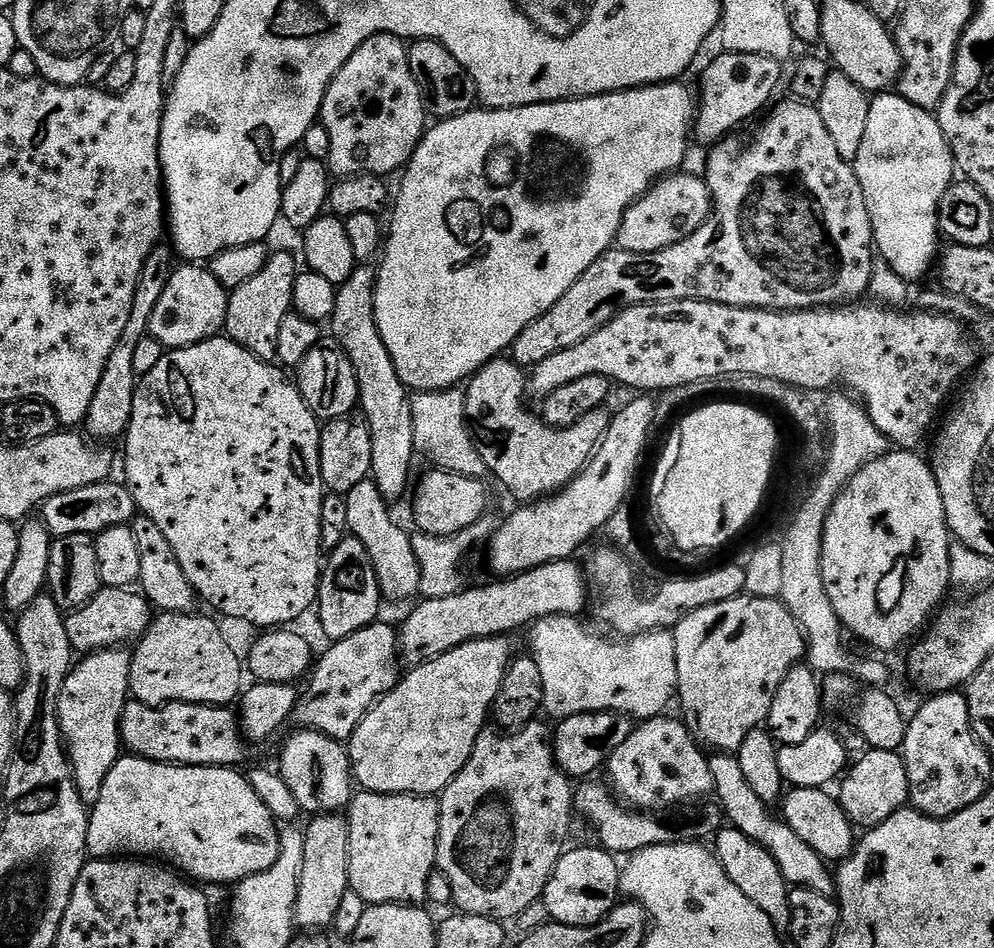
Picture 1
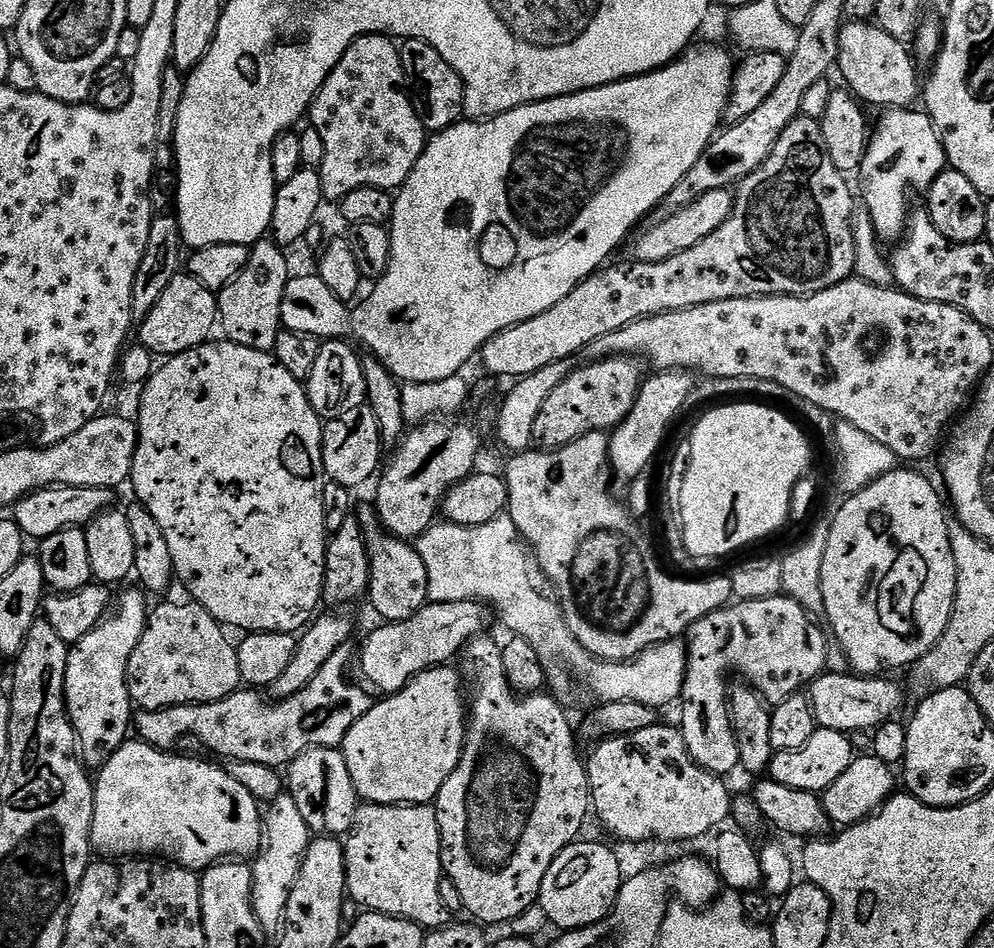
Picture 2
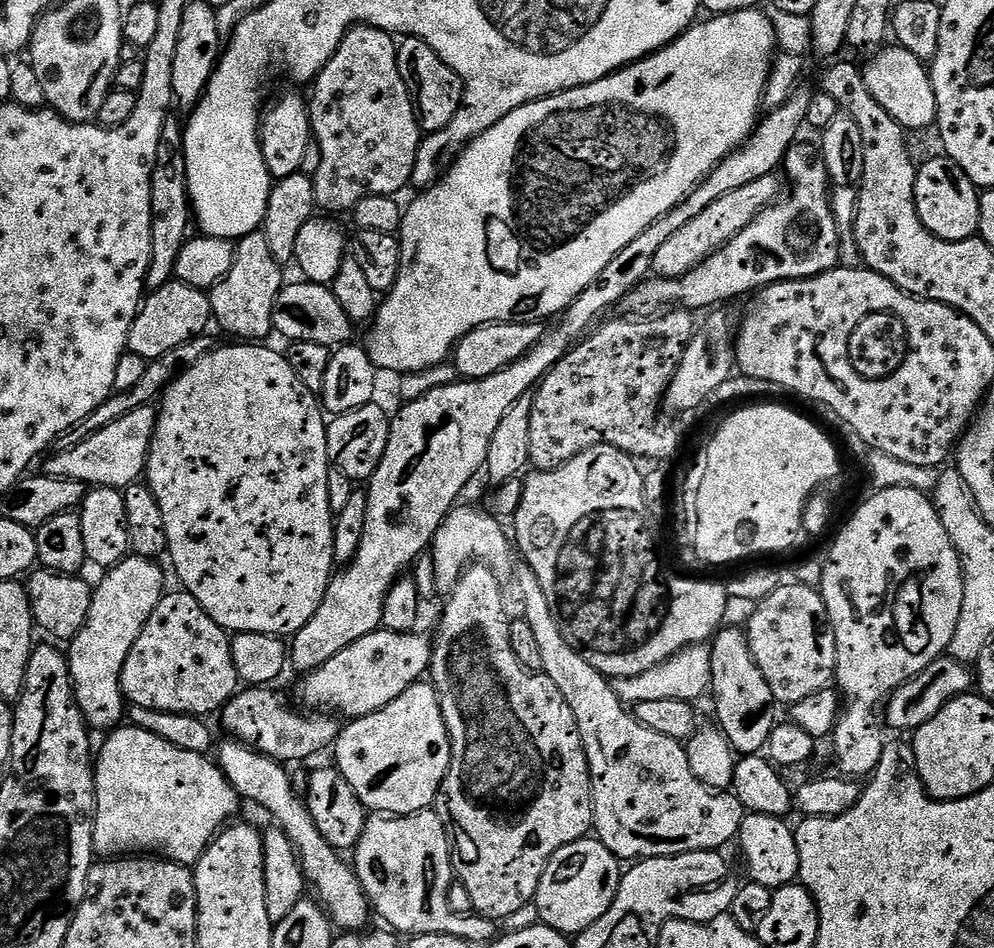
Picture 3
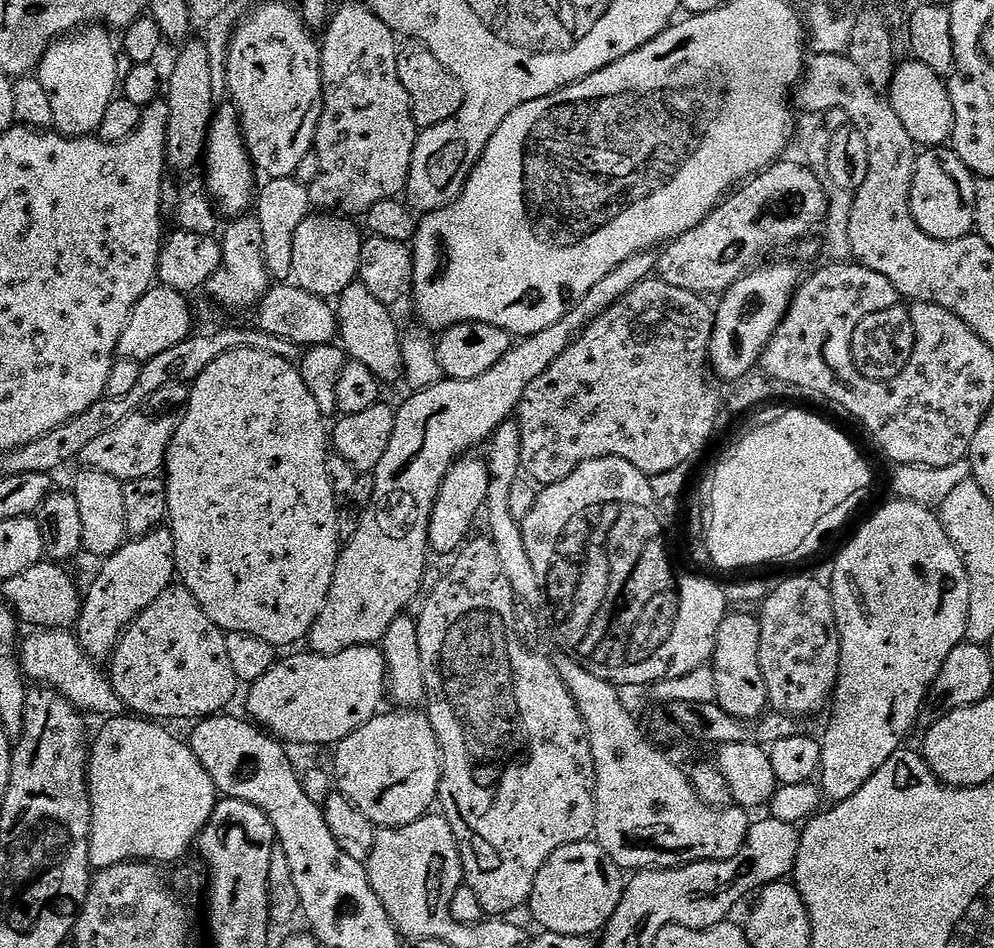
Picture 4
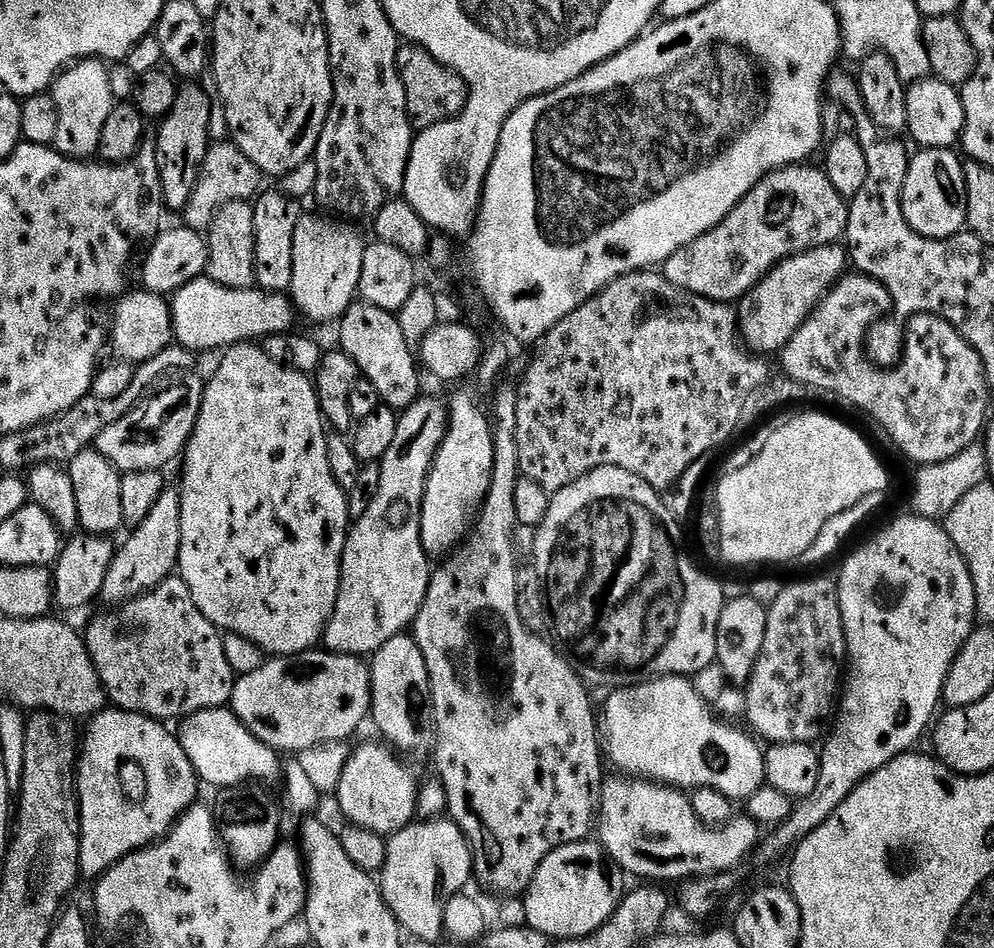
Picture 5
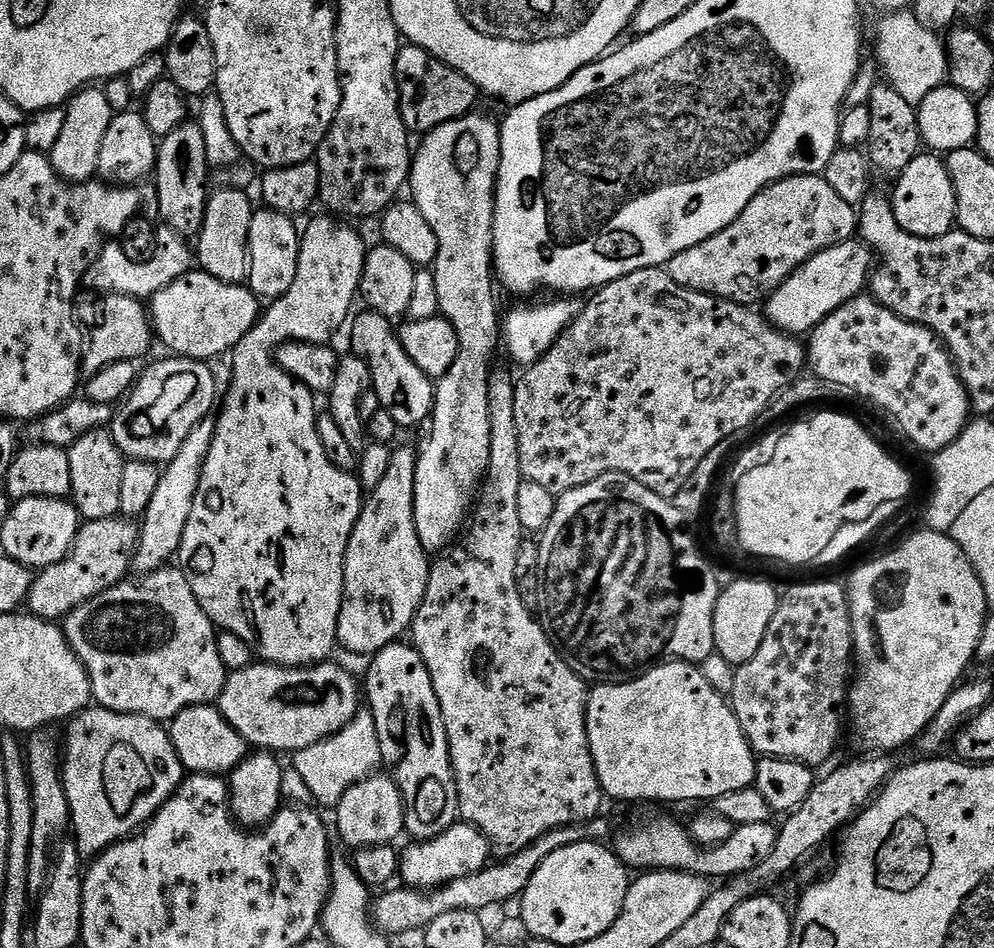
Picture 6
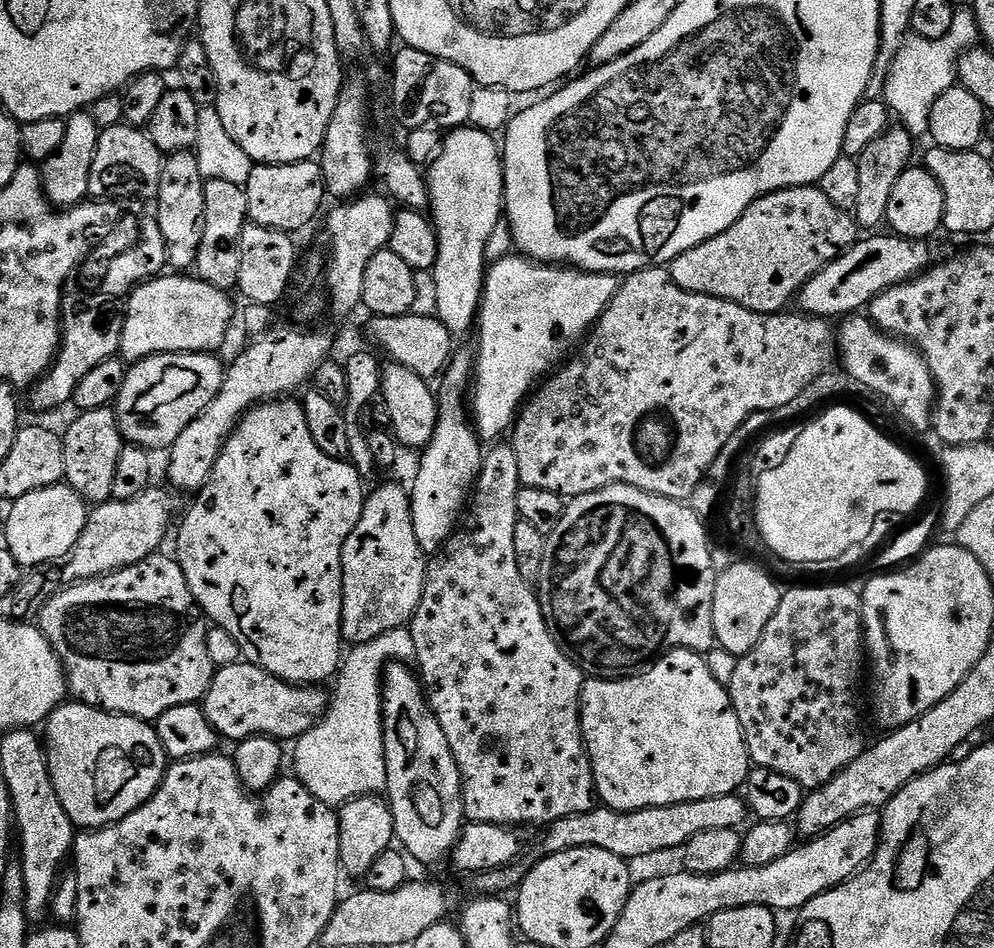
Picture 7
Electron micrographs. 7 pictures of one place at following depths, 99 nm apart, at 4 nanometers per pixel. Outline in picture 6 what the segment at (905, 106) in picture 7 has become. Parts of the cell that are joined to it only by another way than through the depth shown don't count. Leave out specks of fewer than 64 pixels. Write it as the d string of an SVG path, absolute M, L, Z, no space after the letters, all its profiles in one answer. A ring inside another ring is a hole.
M910 10L889 12L883 17L880 33L876 36L875 59L882 69L883 79L906 98L906 102L919 106L936 88L948 78L948 50L945 41L937 33L922 27Z

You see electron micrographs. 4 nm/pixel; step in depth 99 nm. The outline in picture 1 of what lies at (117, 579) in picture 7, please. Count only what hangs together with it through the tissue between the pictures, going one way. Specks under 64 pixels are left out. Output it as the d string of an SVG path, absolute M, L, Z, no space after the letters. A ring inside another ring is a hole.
M195 611L160 612L135 645L128 687L138 702L151 708L163 704L228 706L241 695L246 680L241 653L239 656L228 645L227 638L210 617L196 615Z

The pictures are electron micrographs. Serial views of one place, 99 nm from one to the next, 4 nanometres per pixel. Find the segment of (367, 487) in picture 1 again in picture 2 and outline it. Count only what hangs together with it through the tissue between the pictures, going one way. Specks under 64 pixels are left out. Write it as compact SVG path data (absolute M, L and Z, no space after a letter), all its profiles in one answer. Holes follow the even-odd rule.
M371 503L364 504L361 508L359 505L358 519L366 538L368 561L370 562L367 603L372 603L372 608L381 616L379 618L381 621L397 624L408 620L429 603L426 566L409 541L401 540L400 537L392 535L385 528Z

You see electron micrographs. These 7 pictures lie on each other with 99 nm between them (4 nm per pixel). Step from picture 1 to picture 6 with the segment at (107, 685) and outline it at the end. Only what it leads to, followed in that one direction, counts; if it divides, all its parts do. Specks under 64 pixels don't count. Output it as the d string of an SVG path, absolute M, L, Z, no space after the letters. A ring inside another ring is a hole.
M215 419L200 420L198 426L194 426L194 430L190 430L190 434L186 434L186 442L182 442L178 454L174 454L174 458L163 465L154 499L150 501L150 506L144 511L142 523L139 525L140 542L136 545L136 558L134 561L134 568L135 571L138 570L137 573L143 574L153 572L156 568L163 568L171 561L168 560L171 556L173 559L179 553L182 534L186 530L190 510L194 510L194 494L198 494L198 482L202 474L202 466L206 462L206 454L210 450L210 442L214 438L215 429Z

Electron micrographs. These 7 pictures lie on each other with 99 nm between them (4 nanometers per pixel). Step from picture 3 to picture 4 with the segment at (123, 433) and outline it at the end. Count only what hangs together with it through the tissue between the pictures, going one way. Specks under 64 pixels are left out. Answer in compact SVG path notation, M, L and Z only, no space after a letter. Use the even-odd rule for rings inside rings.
M186 384L162 386L158 394L149 398L140 411L130 414L122 426L102 434L86 450L82 450L79 463L85 469L110 474L120 481L146 478L157 475L165 467L168 459L168 447L178 430L180 421L184 419L184 410L188 407L190 388Z

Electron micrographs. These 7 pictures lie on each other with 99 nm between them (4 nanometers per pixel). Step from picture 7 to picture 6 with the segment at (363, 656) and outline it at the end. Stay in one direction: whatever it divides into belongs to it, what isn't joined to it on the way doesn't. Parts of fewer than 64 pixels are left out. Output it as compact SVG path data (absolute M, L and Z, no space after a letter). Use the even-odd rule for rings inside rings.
M367 710L357 712L341 732L335 732L333 736L314 746L306 746L306 750L295 753L294 760L301 782L308 787L309 794L318 803L329 806L339 804L342 794L346 794L349 786L362 782L381 767L378 730L374 726L372 713Z

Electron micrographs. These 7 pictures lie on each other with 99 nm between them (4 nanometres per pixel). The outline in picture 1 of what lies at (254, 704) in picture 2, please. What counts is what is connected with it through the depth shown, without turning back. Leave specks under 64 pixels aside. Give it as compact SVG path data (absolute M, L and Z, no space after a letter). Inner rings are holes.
M377 622L372 624L368 628L363 628L362 630L358 630L358 634L350 634L350 638L342 638L341 640L335 641L331 645L332 648L328 653L325 654L324 657L317 659L315 661L314 667L310 672L310 679L307 681L308 689L303 689L302 695L296 701L296 708L292 711L292 720L299 725L300 728L313 728L315 732L324 732L330 738L334 738L335 740L339 740L341 742L347 742L352 739L352 735L354 734L354 730L358 727L358 725L362 722L362 718L366 718L366 714L371 708L376 705L380 699L385 696L388 692L393 692L396 688L396 685L402 675L401 669L396 669L396 664L398 665L398 632L395 627L391 628L388 624L383 624L383 622ZM135 698L129 699L128 705L124 707L124 713L120 715L120 739L123 747L133 756L141 756L147 760L153 760L159 764L189 764L195 768L218 768L221 766L240 766L240 763L248 756L249 741L242 735L242 729L237 713L228 706L217 706L214 704L163 704L160 708L151 708L149 704L138 702Z

